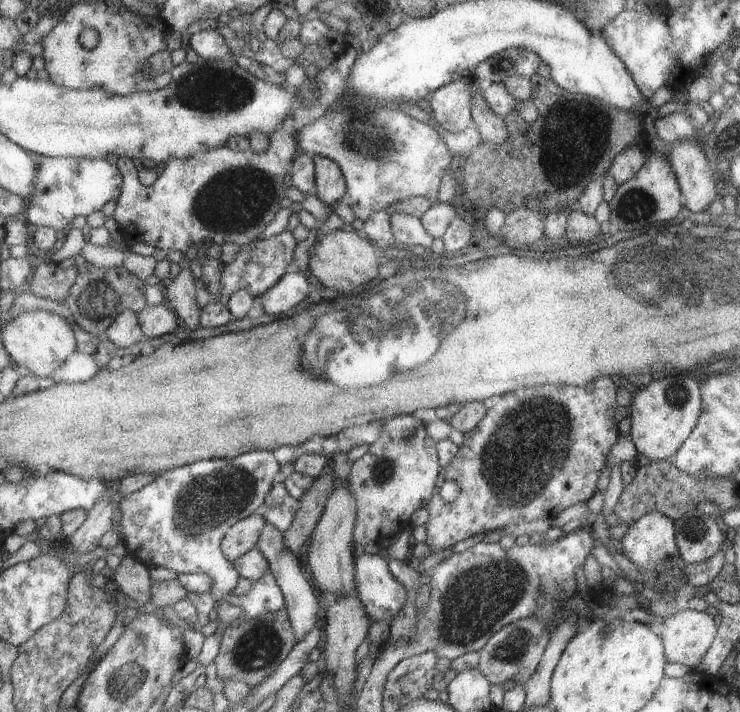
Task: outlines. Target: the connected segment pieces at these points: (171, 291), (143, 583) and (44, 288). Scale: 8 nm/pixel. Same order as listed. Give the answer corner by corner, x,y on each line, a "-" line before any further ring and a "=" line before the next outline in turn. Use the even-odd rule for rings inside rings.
183,268
183,272
177,274
177,278
167,288
167,304
179,316
181,326
187,330
201,328
203,308
199,308
195,302
195,282
189,268
=
129,554
123,558
121,568
115,572
115,582
117,582
119,594
137,602
139,608
153,602
155,584
151,584
149,572
151,572
151,566
143,564
141,560
137,560
=
39,258
35,274
31,276
31,292
63,302
67,300
67,296
71,296
73,286
77,284
77,276
79,276
79,266
71,266
71,268
63,268
53,260
45,260

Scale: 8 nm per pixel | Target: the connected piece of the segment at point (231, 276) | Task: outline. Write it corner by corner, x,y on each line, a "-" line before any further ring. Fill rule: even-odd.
285,230
279,236
273,236
269,240
253,240
251,244
239,246
239,252
237,252
235,260
231,264
223,264
221,280
219,280
221,290
211,300
227,306
231,296
235,292
239,292
239,290
249,290
253,296
259,296
259,298
265,296
273,286
277,286
281,282
283,276
289,274
287,268
289,268
289,264
293,260
295,246
297,246
297,240
295,240
291,230

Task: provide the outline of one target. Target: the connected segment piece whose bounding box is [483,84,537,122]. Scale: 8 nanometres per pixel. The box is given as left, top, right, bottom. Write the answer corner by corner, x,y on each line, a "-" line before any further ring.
485,84
483,94
485,94
485,100
487,100
489,108
491,108
495,114
499,114
501,118
511,116
515,110
523,112
523,120
527,120
527,122
533,122
533,120
535,120
533,116
537,116
537,114
535,114
535,104
533,104
531,100
527,100
525,104
519,104
519,102
513,100
513,96
507,92
505,84

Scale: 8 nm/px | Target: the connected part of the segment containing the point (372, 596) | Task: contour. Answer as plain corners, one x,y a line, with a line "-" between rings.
383,552
377,556
363,554
355,562
357,592
365,604
371,622
389,620
393,622
409,600
409,590
391,574
391,562

